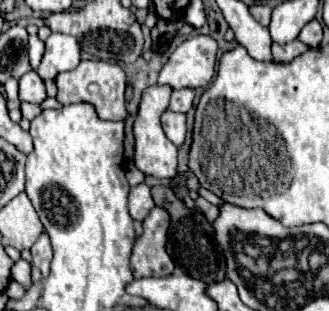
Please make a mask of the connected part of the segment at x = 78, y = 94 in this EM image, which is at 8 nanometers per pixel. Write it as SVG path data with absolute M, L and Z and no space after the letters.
M81 60L75 70L61 72L55 78L57 82L57 100L61 104L73 102L91 102L97 108L101 120L125 120L125 72L117 62L103 62L103 60Z

